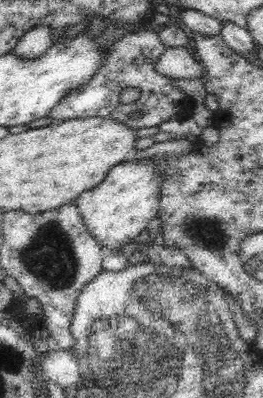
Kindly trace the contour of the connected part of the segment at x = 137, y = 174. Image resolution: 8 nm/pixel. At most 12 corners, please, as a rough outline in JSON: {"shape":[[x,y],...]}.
{"shape":[[151,158],[110,168],[74,203],[103,252],[158,217]]}

